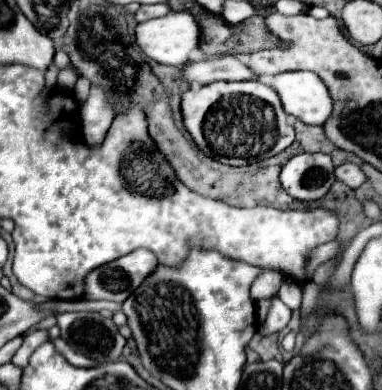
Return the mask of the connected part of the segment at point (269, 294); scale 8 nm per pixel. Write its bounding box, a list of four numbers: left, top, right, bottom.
[251,270,285,300]

